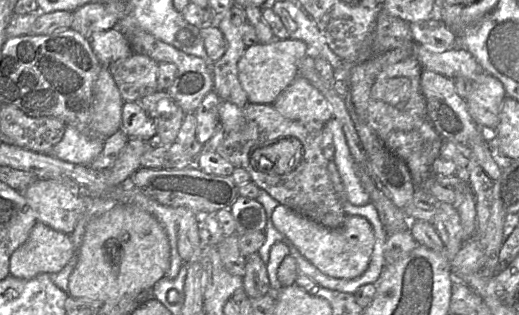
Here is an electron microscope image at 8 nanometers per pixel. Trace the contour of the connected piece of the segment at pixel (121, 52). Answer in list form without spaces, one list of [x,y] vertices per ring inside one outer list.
[[[119,28],[94,32],[90,35],[89,41],[104,67],[119,59],[125,59],[134,53],[129,40]]]

